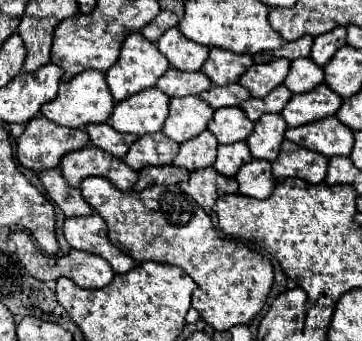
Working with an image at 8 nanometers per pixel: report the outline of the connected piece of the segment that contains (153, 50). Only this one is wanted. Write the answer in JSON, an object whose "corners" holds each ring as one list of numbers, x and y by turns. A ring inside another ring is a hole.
{"corners":[[132,33,128,35,128,39,122,43,122,51,118,61,108,69,106,73,106,83,110,87,110,93,114,97,114,101,122,101,128,99,134,93,140,93,144,89,150,89,156,85,156,81,168,71,170,63,168,59,158,51,156,43,148,41,142,37,142,33]]}

